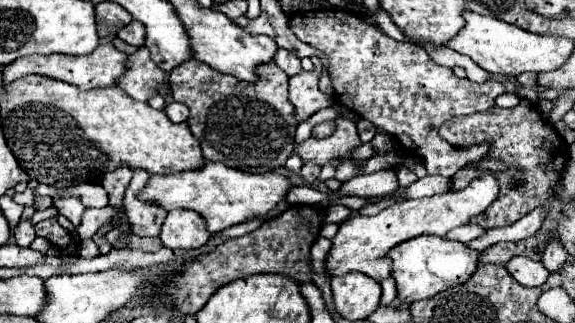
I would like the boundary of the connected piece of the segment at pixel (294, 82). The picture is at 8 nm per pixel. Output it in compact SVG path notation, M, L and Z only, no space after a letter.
M319 66L315 70L301 70L299 74L289 78L289 100L295 106L295 114L299 122L307 120L317 110L331 106L331 100L325 94L321 94L317 88L321 74L323 68Z

